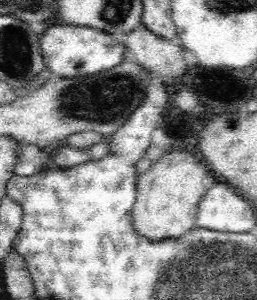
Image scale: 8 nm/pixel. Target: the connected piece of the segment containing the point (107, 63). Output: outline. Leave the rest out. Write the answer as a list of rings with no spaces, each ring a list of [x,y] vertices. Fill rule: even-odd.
[[[49,26],[49,30],[39,40],[41,54],[45,58],[47,70],[51,70],[59,78],[83,78],[83,76],[99,76],[115,66],[123,64],[127,58],[125,44],[115,42],[113,36],[105,32],[97,32],[93,28],[75,28],[75,26]]]

